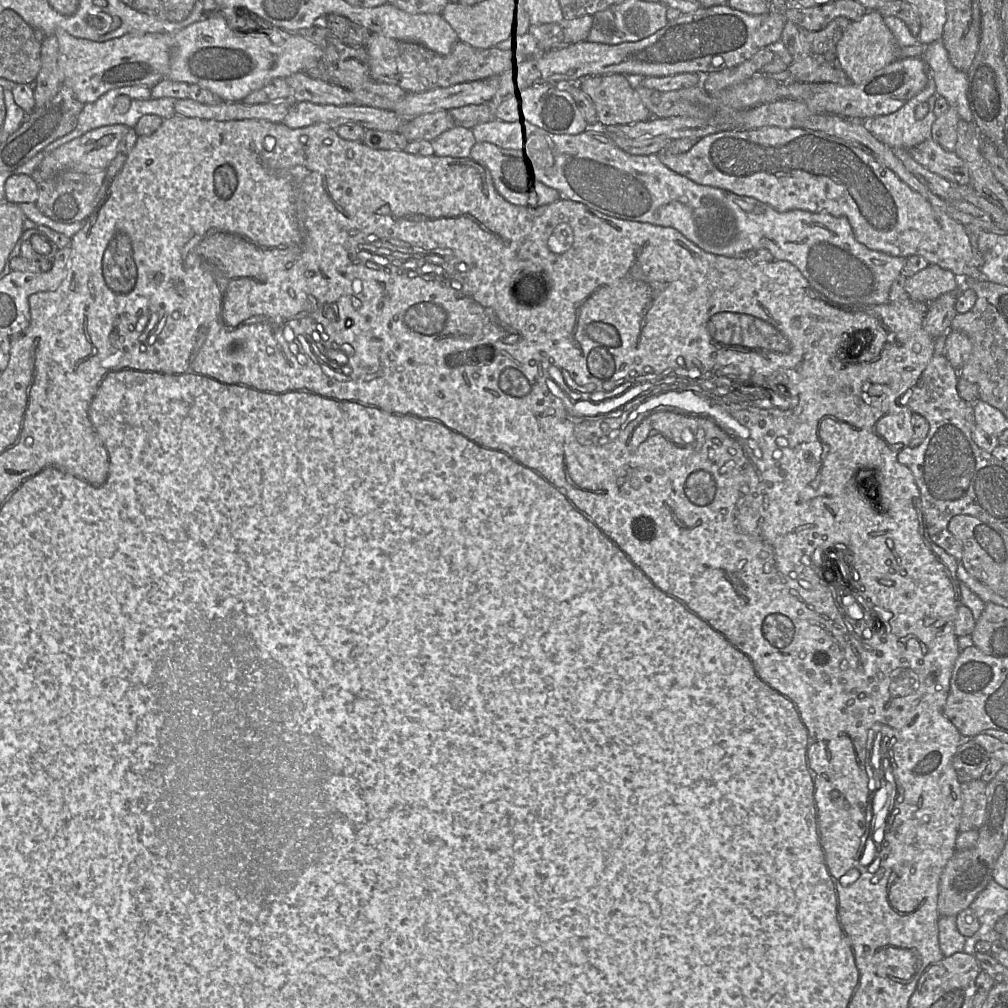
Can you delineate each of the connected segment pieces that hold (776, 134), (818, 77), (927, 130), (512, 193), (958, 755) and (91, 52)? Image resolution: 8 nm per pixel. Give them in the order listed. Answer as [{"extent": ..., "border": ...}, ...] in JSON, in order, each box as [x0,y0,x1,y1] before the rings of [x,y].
[{"extent":[658,127,983,280],"border":[[[761,127],[752,130],[723,131],[700,138],[697,143],[686,153],[678,155],[666,155],[664,152],[658,154],[661,162],[669,169],[678,173],[700,185],[707,185],[721,188],[739,196],[755,198],[778,212],[791,210],[804,210],[813,213],[828,213],[832,216],[844,216],[849,220],[855,238],[871,250],[876,250],[890,254],[892,256],[909,257],[911,255],[923,256],[930,264],[936,264],[944,269],[952,271],[960,279],[979,280],[983,278],[980,268],[975,266],[975,257],[969,237],[963,224],[951,218],[946,212],[932,205],[917,191],[909,187],[891,169],[880,163],[872,155],[852,143],[839,137],[827,134],[818,130],[806,128],[781,128],[781,127]]]},{"extent":[780,17,853,86],"border":[[[837,17],[824,29],[810,31],[787,21],[780,40],[783,41],[792,56],[792,62],[787,70],[789,78],[793,81],[805,83],[826,82],[842,86],[853,84],[842,69],[837,56],[837,44],[851,23],[853,22],[848,18]]]},{"extent":[864,78,936,151],"border":[[[930,78],[926,87],[900,109],[891,114],[865,119],[864,125],[876,139],[891,149],[908,151],[932,138],[931,128],[936,119],[935,114],[929,110],[922,119],[917,119],[915,110],[920,103],[927,103],[935,93],[935,81]]]},{"extent":[466,142,562,205],"border":[[[476,142],[470,147],[466,158],[477,162],[489,172],[497,193],[511,204],[537,205],[562,197],[555,188],[542,179],[530,161],[517,152],[502,149],[488,142]]]},{"extent":[953,739,989,783],"border":[[[964,739],[953,757],[953,767],[960,783],[981,778],[989,756],[985,749],[972,739]]]},{"extent":[57,28,173,104],"border":[[[57,28],[64,73],[64,85],[70,87],[82,104],[93,103],[107,91],[125,86],[151,88],[167,78],[173,48],[173,37],[165,33],[129,33],[105,42],[76,38]]]}]

